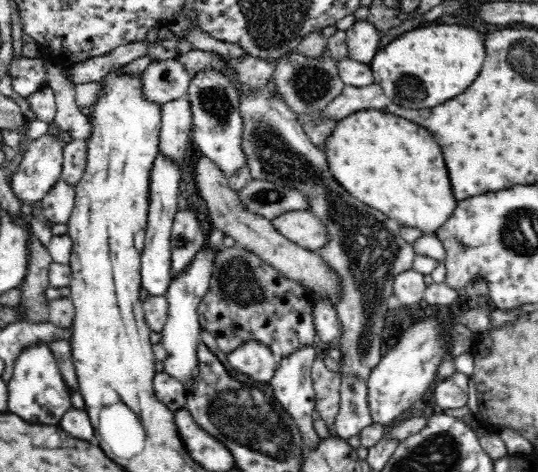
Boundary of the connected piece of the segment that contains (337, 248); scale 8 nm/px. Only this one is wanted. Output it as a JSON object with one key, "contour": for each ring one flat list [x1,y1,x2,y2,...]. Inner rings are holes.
{"contour":[[219,55,224,60,224,73,233,83,240,95,240,114,243,119,242,153,246,154,246,165,252,178,268,181,288,189,297,189,307,199,307,210,311,211,324,224,328,241,318,250,328,267,331,267,339,275,341,281,341,294,336,311,341,324,339,373,343,375,355,375,356,378,368,382,370,373,382,359,382,345,384,345,384,327,388,311,395,301,393,294,394,278,403,271,410,270,417,255,411,243,404,240,400,234,401,224,398,220,362,203,353,195,350,195,336,181,328,162,326,154,318,149,302,129,297,120,296,112,292,111,280,95,271,95,267,90,267,83,272,78,276,60,268,61,250,55,238,59,227,59,225,55]]}

